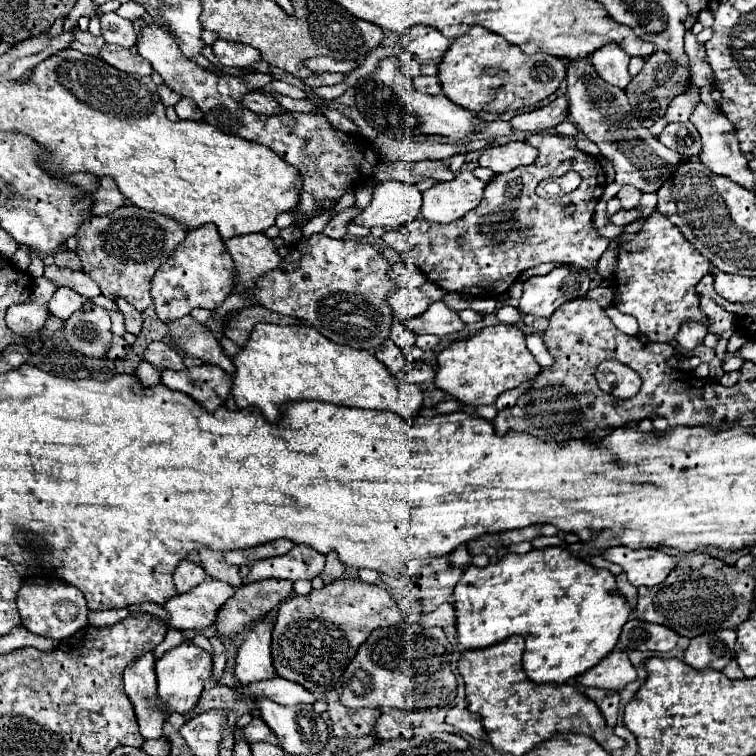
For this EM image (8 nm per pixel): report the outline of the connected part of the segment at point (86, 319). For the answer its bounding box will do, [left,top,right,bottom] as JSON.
[64,304,112,358]

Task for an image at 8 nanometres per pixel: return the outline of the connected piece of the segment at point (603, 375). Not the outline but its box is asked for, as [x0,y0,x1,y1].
[596,360,642,400]

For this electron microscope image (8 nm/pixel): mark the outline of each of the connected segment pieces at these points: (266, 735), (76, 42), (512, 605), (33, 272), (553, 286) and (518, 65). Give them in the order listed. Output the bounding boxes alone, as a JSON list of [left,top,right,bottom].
[[244,718,278,744],[70,28,104,56],[454,546,632,684],[28,250,44,278],[518,266,590,318],[438,28,566,112]]

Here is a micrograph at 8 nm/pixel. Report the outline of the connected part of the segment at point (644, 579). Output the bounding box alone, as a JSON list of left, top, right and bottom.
[604,546,680,586]

